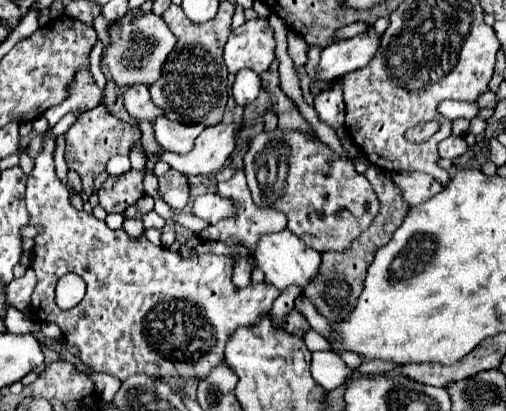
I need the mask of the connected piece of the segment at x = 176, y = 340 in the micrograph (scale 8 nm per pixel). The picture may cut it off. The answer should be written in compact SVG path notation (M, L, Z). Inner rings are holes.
M85 69L79 73L77 81L71 87L73 89L65 101L43 113L49 121L49 129L43 133L45 139L41 143L41 151L35 157L35 167L29 173L26 184L25 204L31 215L29 225L43 225L43 233L35 237L35 249L33 249L35 257L31 263L37 275L37 287L31 297L31 311L41 321L57 323L63 331L63 337L71 345L79 347L81 359L95 371L107 371L121 381L125 381L125 377L131 377L133 373L201 379L205 377L205 373L213 369L213 365L223 361L223 349L229 335L241 325L255 325L261 315L271 311L271 305L281 291L277 291L275 285L269 285L267 281L251 283L243 289L235 287L231 283L233 259L227 255L205 253L185 259L181 257L181 253L173 253L169 249L151 245L145 239L145 235L133 241L123 229L113 231L105 225L105 221L99 221L89 213L73 209L69 203L67 185L55 173L53 153L57 137L51 133L51 129L69 111L97 107L101 89L95 85L91 73L87 73ZM65 273L77 273L87 285L83 301L69 311L61 311L53 301L55 285Z

